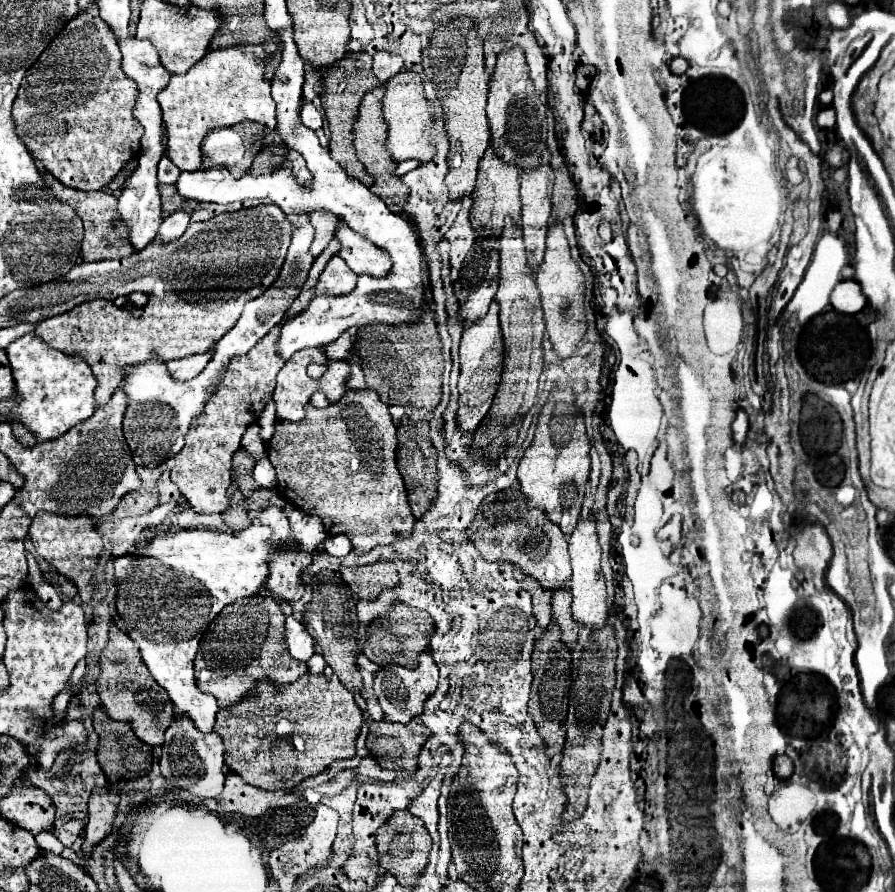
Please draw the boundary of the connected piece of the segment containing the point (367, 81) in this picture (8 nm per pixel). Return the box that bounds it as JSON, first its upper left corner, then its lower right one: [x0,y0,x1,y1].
[320,53,382,187]

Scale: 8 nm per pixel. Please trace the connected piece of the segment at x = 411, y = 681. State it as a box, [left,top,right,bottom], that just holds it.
[374,653,438,723]

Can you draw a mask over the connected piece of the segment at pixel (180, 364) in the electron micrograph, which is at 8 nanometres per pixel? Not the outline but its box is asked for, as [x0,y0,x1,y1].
[166,351,214,381]

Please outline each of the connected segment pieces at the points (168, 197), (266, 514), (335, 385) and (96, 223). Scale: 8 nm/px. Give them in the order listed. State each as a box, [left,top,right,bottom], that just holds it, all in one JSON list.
[[160,185,196,213],[254,507,288,541],[316,361,350,403],[40,169,134,261]]

